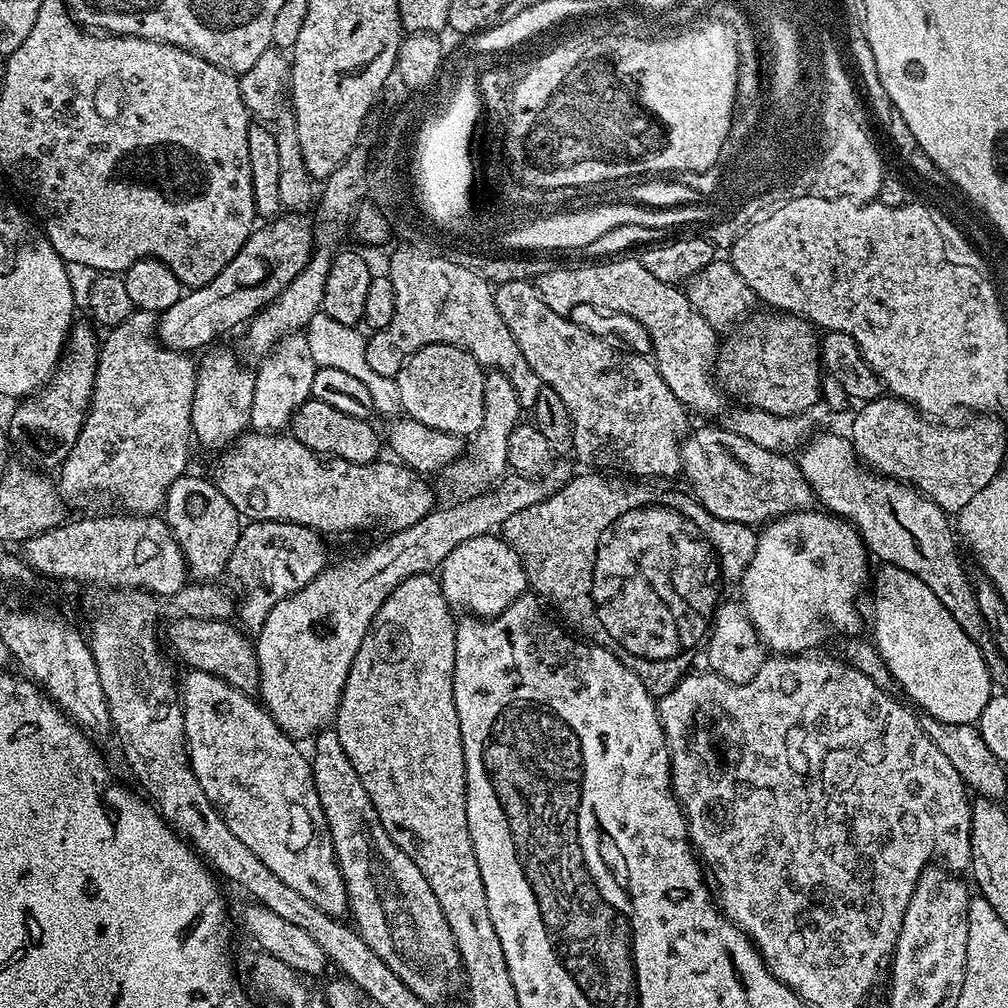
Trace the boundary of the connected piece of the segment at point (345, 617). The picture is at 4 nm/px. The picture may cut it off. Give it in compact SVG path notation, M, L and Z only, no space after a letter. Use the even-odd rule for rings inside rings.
M560 462L553 463L543 478L529 478L519 474L505 475L495 485L494 490L453 503L451 505L453 508L433 507L431 512L418 518L414 526L389 531L385 535L388 537L378 541L369 552L364 552L361 556L352 556L349 560L334 565L333 568L332 565L325 567L324 571L318 573L302 590L290 594L272 607L266 622L259 632L255 633L254 643L260 667L258 696L277 726L297 742L304 742L307 736L308 739L315 737L317 732L329 727L336 715L336 707L340 705L346 678L354 662L354 654L358 654L358 646L362 646L362 638L366 638L372 620L378 614L384 599L406 578L423 572L435 573L441 562L450 554L450 550L454 550L454 546L475 536L486 536L503 529L510 514L518 514L518 510L526 510L530 506L541 504L551 492L555 492L568 479L570 471L568 472L567 466ZM319 624L324 624L325 632L316 629Z

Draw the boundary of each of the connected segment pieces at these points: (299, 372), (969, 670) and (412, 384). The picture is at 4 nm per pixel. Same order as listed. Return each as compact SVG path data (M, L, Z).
M304 334L282 337L259 364L260 368L255 369L251 427L258 432L279 433L291 425L292 416L298 410L298 406L302 406L310 399L317 364L310 354Z
M893 564L883 565L879 570L881 572L874 576L876 589L872 592L870 636L890 674L896 679L899 691L904 691L923 715L933 716L942 722L976 724L982 710L986 710L986 702L994 695L992 675L988 673L976 641L966 634L966 630L962 630L962 626L958 626L958 622L954 622L954 614L950 614L950 610L938 602L934 590L930 590L926 582L914 578L914 574L906 574L906 570L898 570Z
M449 344L422 346L398 370L395 379L403 415L434 430L471 438L482 426L485 369L464 348Z

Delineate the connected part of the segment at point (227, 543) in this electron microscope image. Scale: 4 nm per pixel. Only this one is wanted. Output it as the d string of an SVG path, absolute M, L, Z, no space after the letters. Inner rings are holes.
M182 475L170 486L164 499L162 519L182 550L189 577L196 582L216 582L219 576L225 575L230 554L234 554L234 546L238 546L242 517L209 477L207 480L204 476L192 475Z

